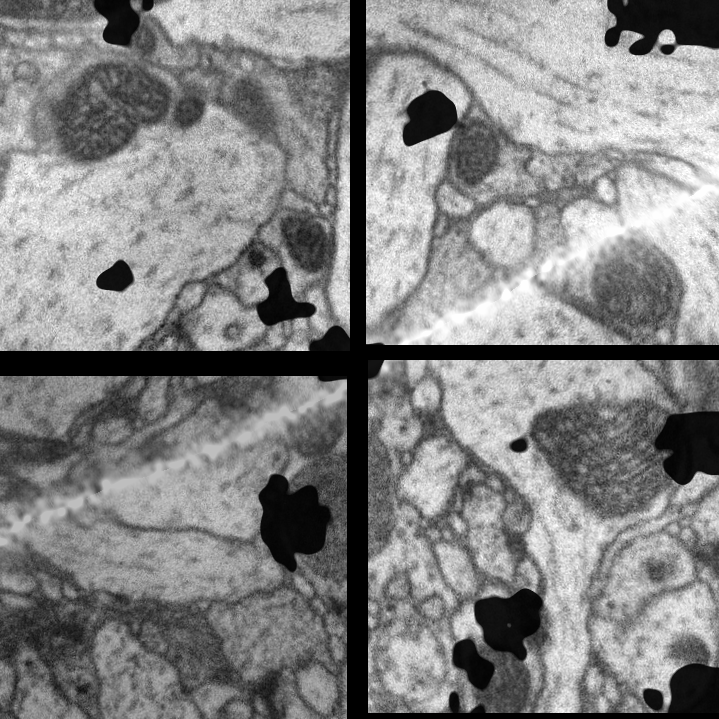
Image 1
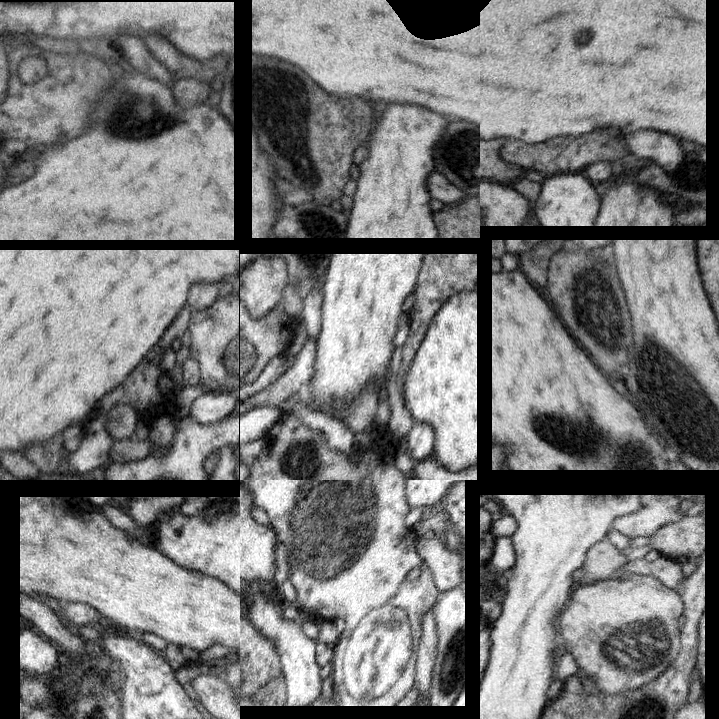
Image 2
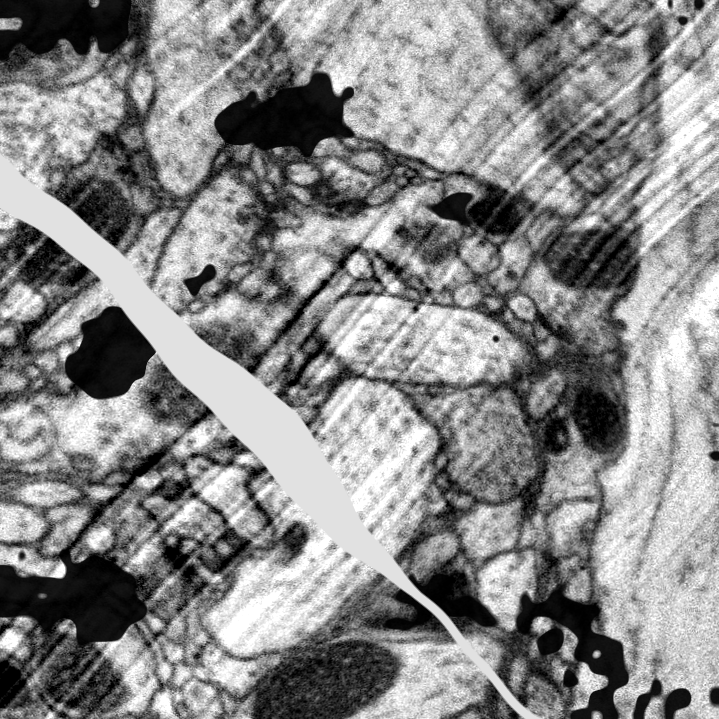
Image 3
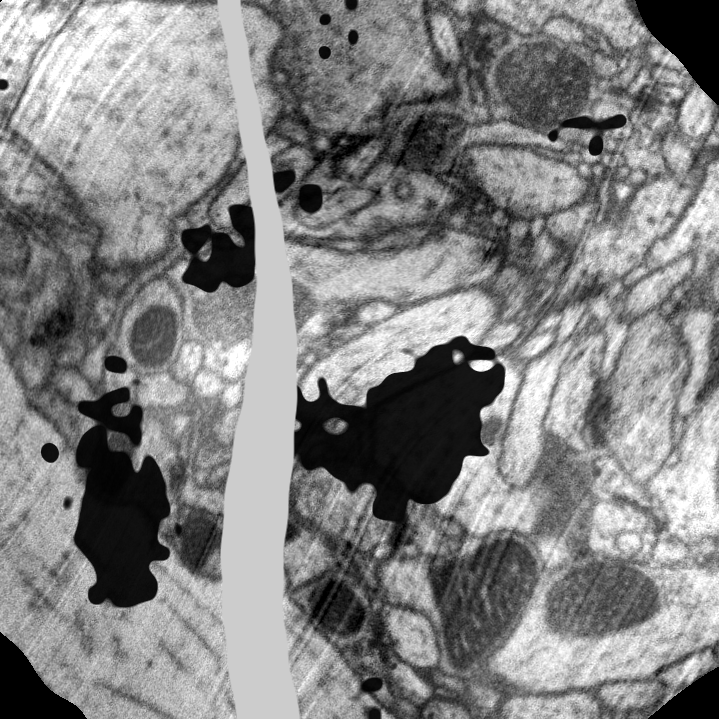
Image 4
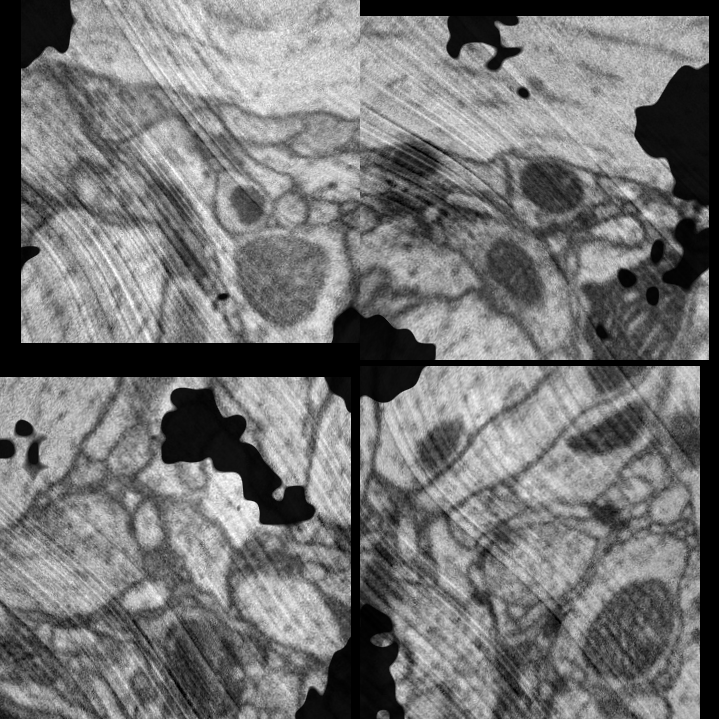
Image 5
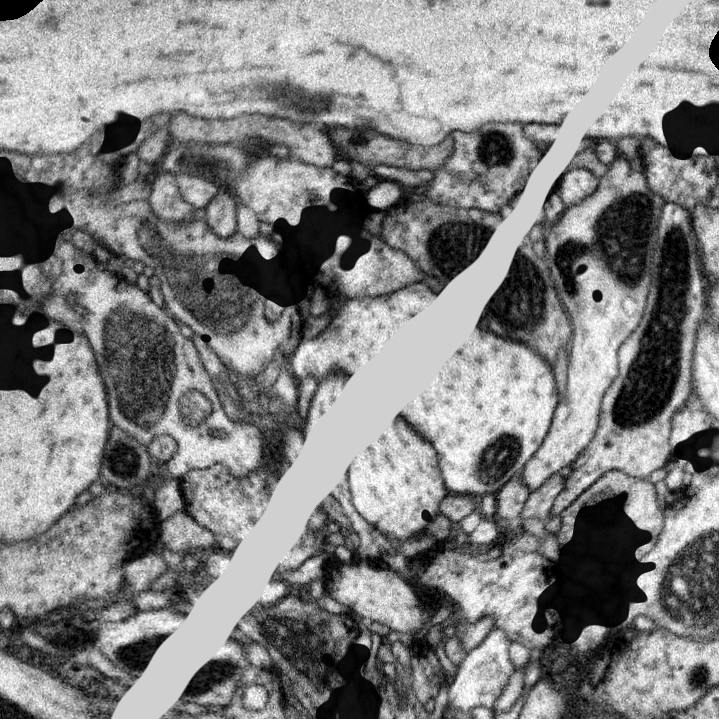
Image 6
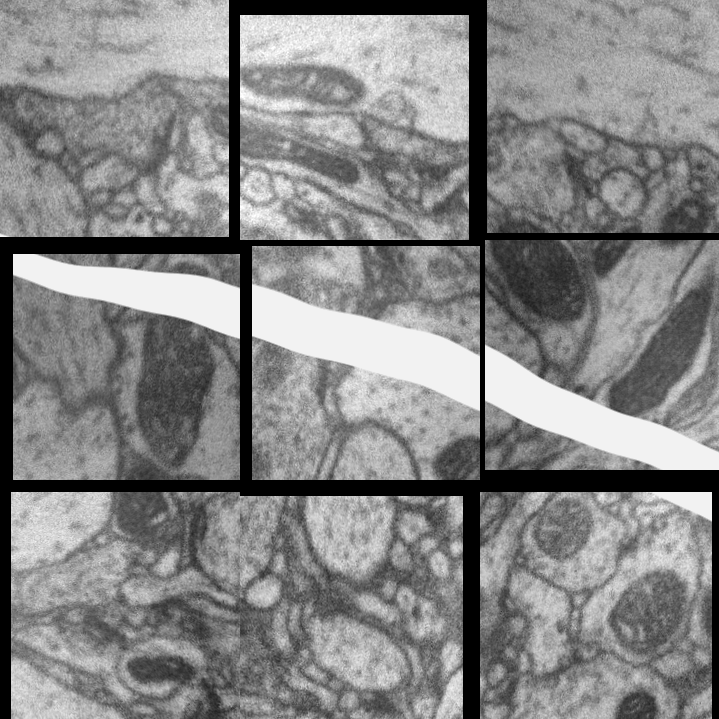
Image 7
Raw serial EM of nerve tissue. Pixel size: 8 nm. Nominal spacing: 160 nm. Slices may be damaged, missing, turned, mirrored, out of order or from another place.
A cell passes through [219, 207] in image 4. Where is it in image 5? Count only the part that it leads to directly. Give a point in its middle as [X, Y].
[130, 458]

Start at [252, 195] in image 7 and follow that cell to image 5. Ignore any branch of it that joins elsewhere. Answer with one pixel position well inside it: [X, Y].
[291, 210]

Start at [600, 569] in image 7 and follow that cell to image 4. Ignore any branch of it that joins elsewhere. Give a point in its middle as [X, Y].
[636, 404]

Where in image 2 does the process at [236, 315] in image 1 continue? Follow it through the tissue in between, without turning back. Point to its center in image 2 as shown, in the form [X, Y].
[210, 332]

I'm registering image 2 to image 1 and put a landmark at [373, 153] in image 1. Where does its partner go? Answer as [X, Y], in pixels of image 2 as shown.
[371, 161]

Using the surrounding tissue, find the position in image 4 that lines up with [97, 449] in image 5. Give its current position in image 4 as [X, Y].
[287, 149]

